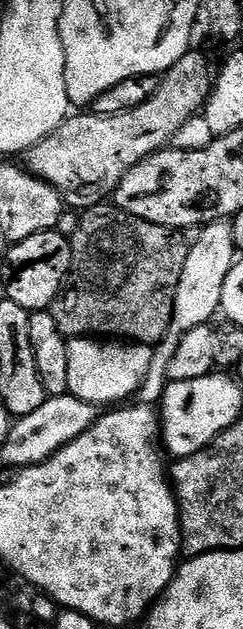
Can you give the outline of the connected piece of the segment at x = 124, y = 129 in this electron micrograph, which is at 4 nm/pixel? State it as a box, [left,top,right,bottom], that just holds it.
[25,50,207,209]

